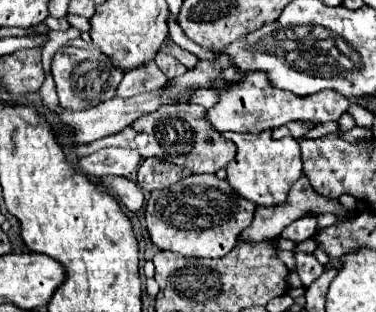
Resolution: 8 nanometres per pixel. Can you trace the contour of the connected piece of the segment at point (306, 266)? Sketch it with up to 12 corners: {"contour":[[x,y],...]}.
{"contour":[[296,252],[296,274],[308,288],[324,272],[312,254]]}

